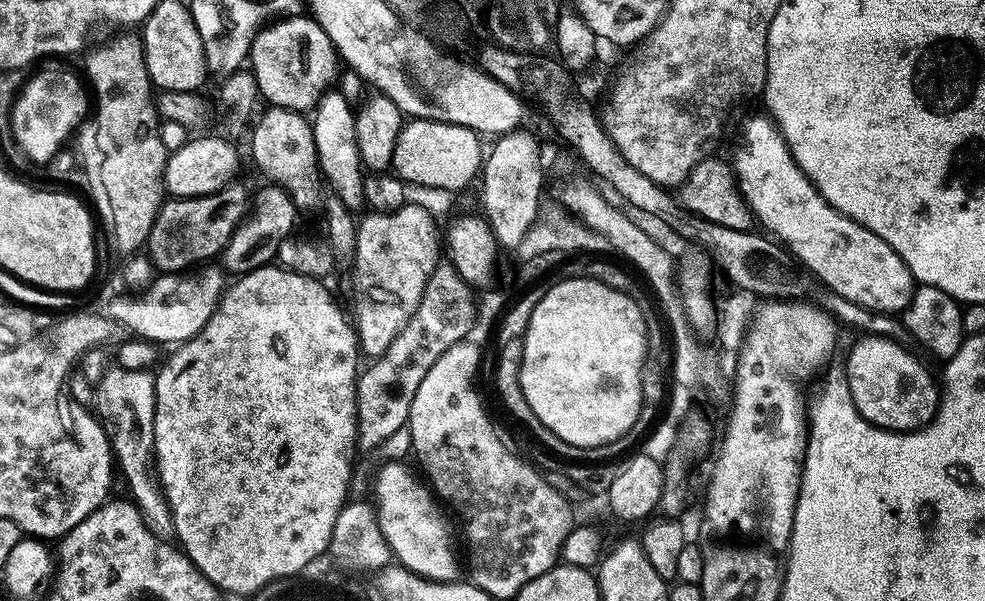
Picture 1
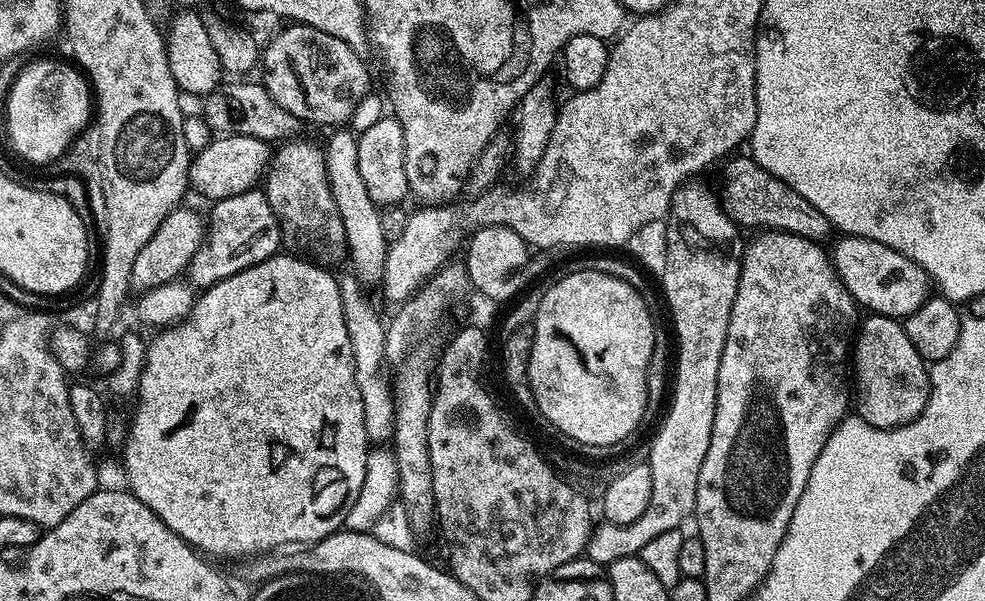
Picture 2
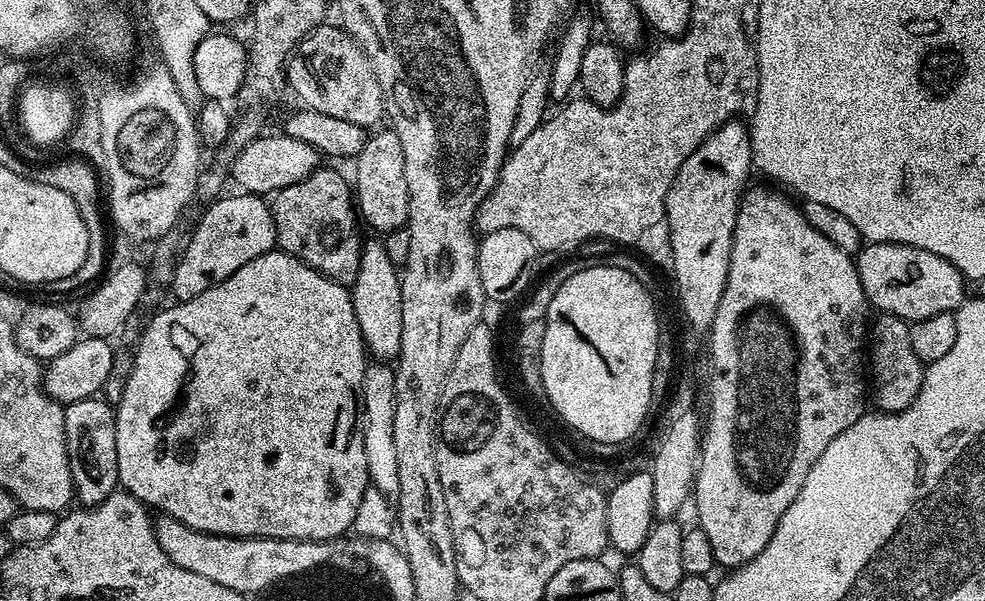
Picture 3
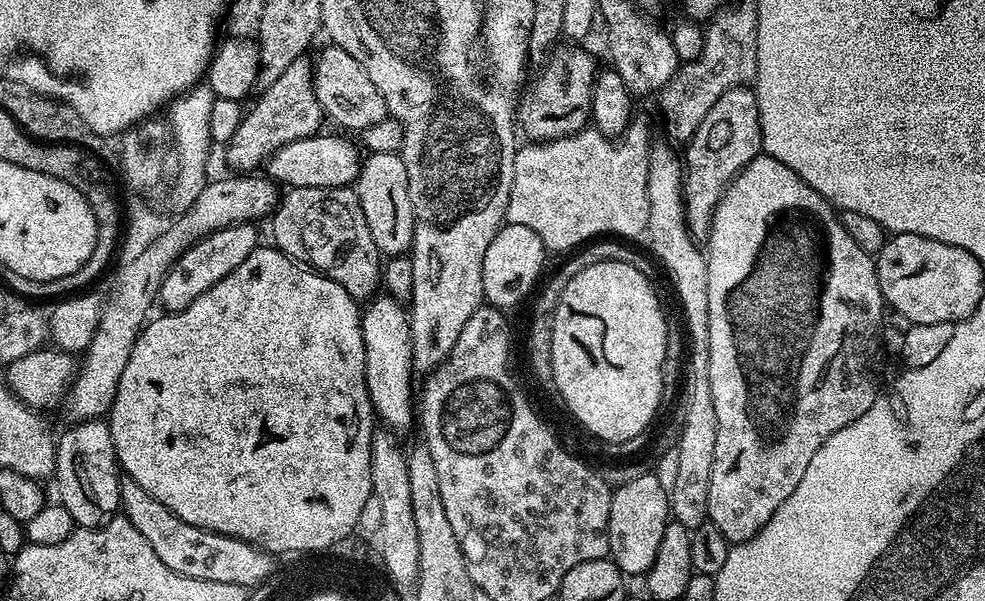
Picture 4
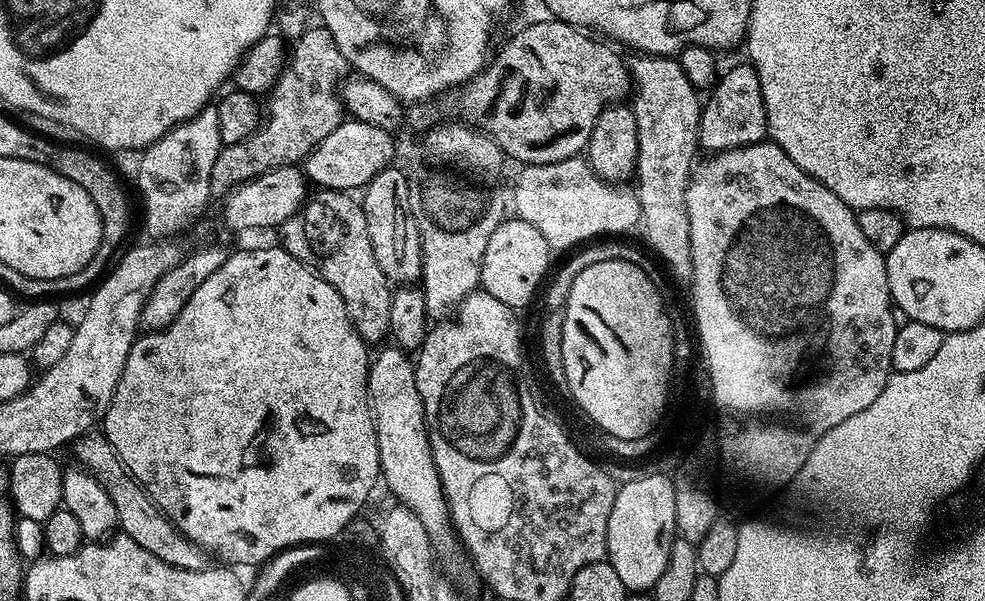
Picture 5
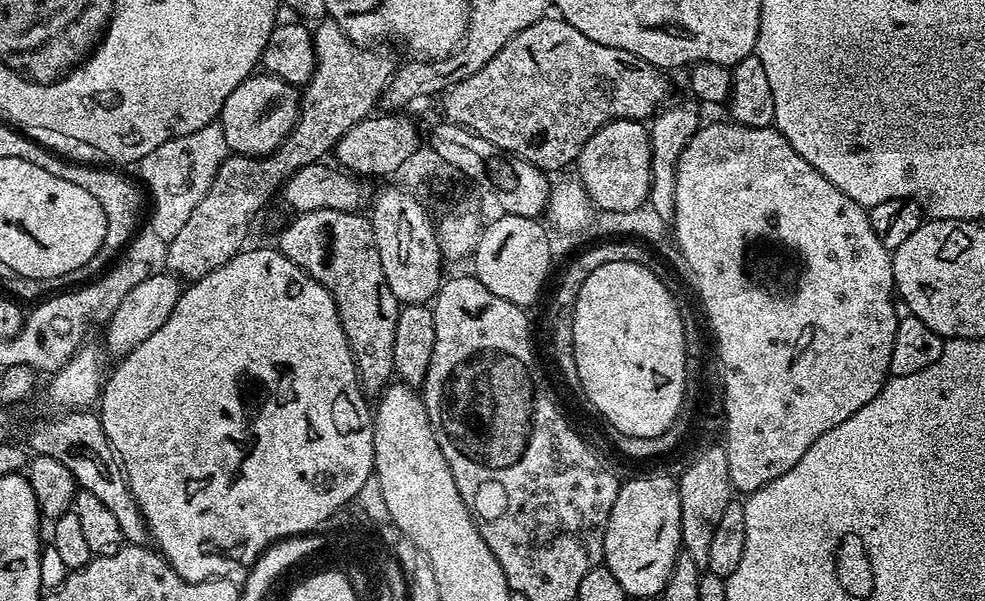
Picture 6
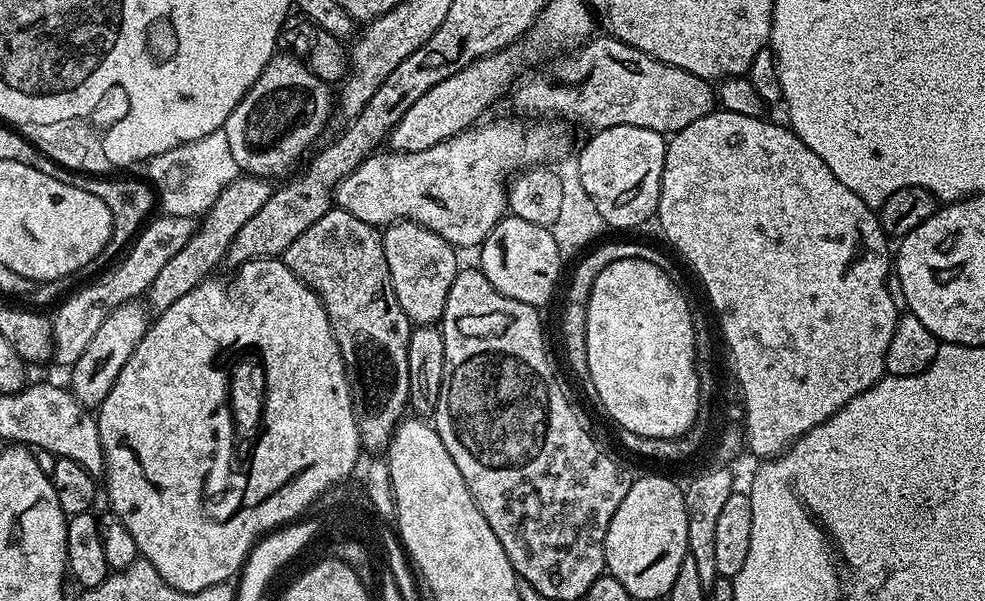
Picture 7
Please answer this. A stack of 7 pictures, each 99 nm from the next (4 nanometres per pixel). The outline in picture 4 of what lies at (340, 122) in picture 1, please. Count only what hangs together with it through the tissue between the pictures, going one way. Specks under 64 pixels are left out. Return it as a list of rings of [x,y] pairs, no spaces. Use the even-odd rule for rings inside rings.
[[[377,294],[363,305],[360,318],[362,342],[366,350],[366,386],[368,397],[381,425],[401,434],[414,420],[414,392],[412,396],[412,335],[405,307],[394,297]]]

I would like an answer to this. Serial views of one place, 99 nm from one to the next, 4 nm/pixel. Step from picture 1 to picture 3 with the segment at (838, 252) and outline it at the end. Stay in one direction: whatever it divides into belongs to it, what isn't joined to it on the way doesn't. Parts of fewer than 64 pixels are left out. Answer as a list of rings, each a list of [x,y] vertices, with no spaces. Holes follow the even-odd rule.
[[[865,243],[854,259],[862,290],[877,313],[915,322],[934,318],[934,314],[955,313],[965,303],[966,277],[946,262],[946,258],[930,254],[930,250],[918,250],[905,244]]]

